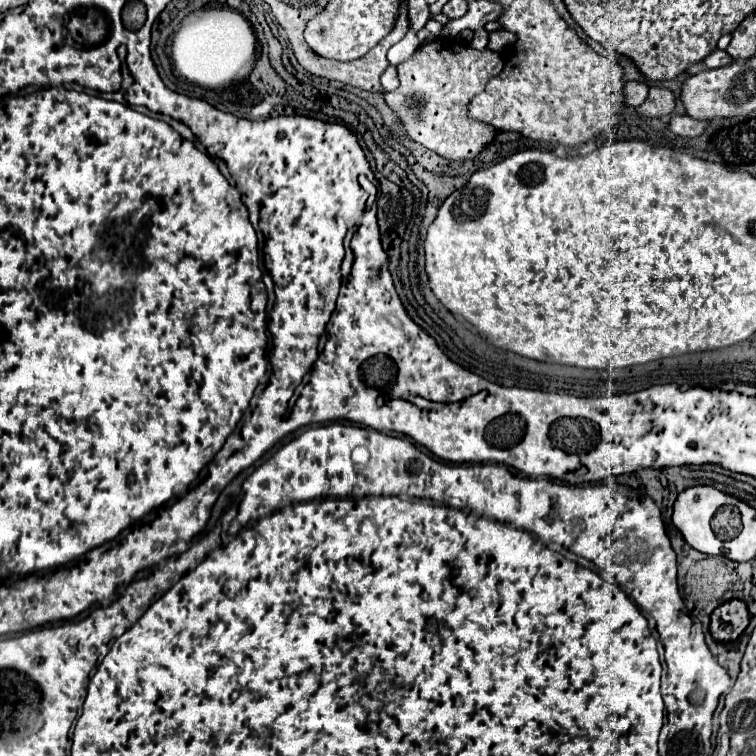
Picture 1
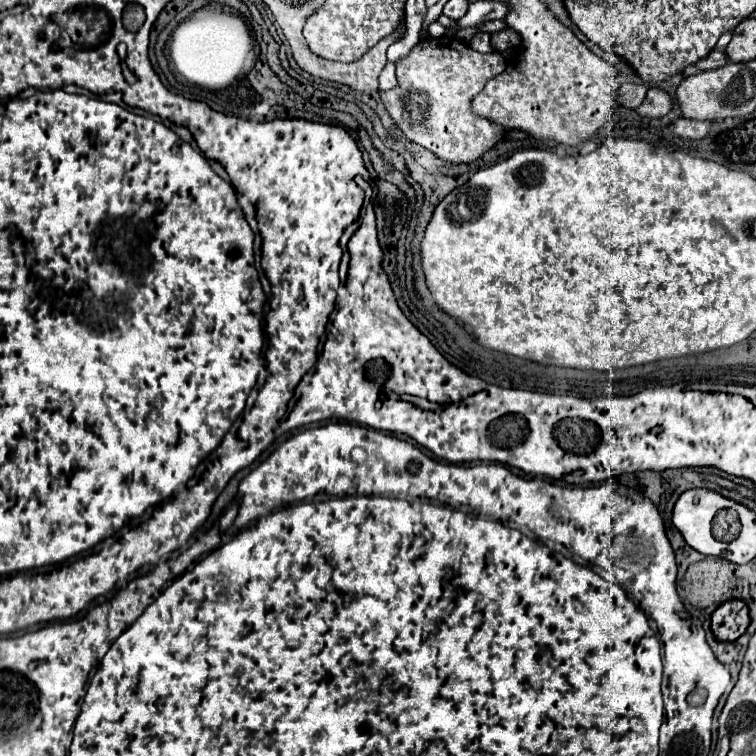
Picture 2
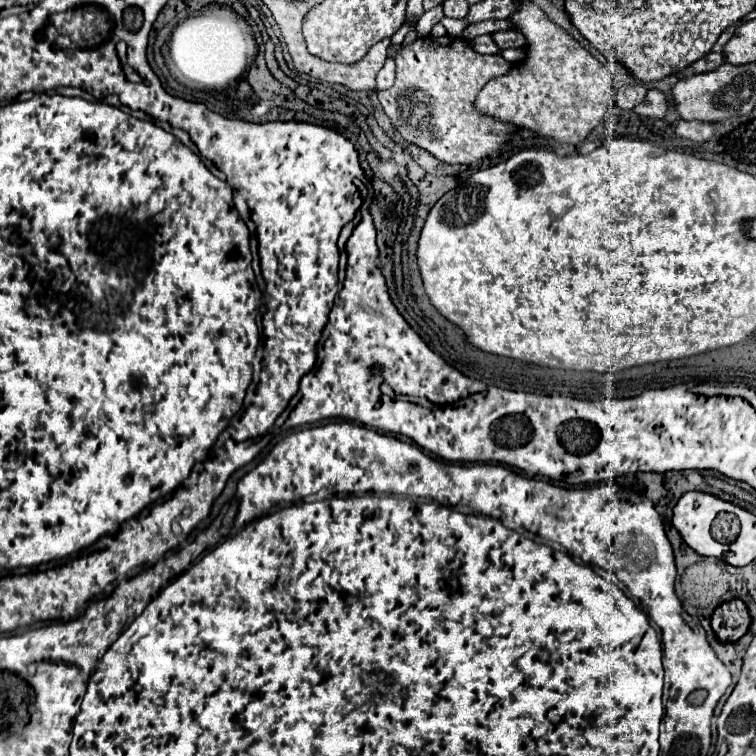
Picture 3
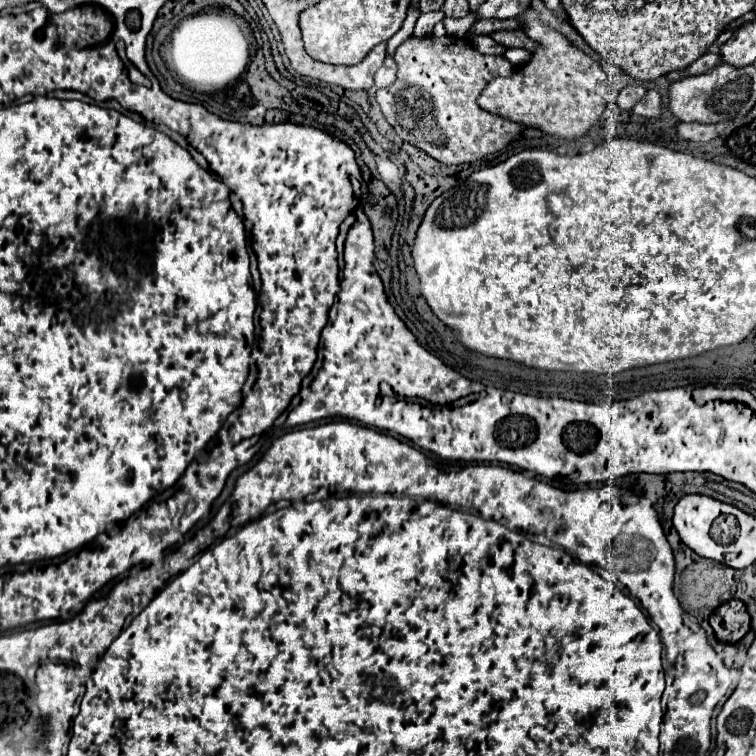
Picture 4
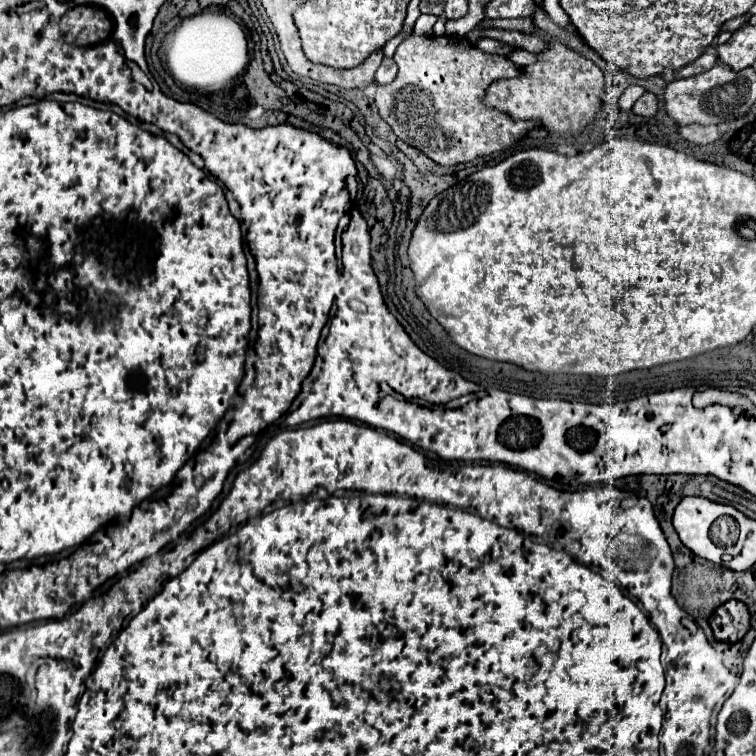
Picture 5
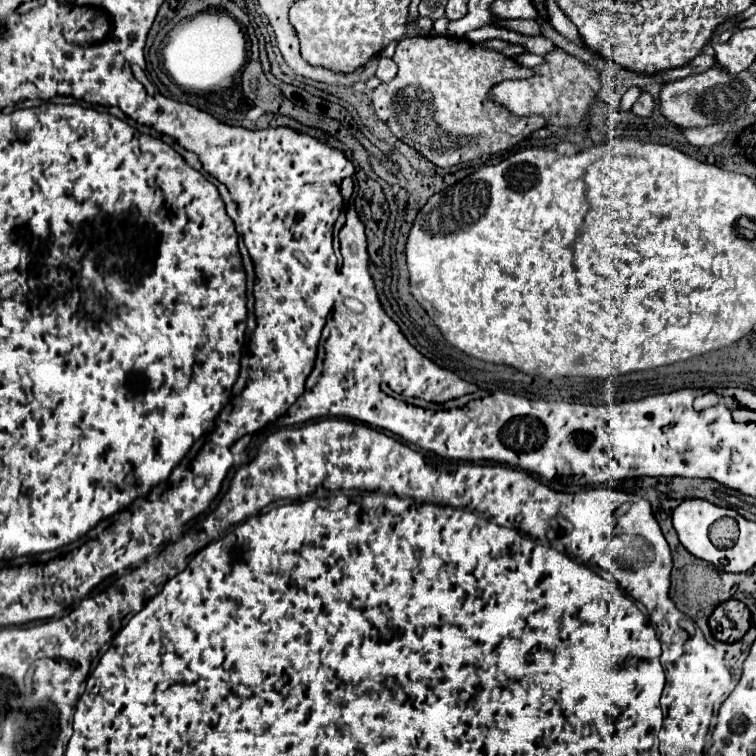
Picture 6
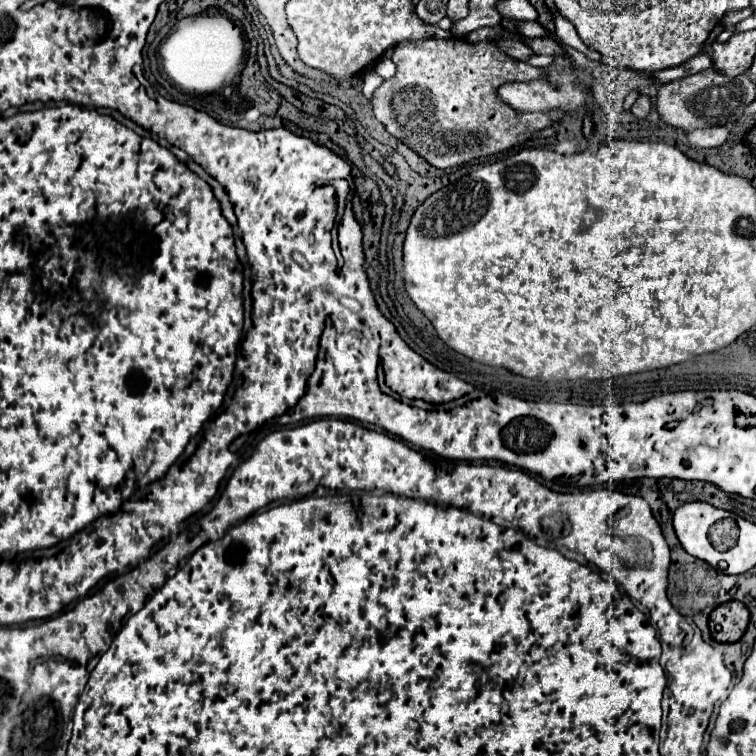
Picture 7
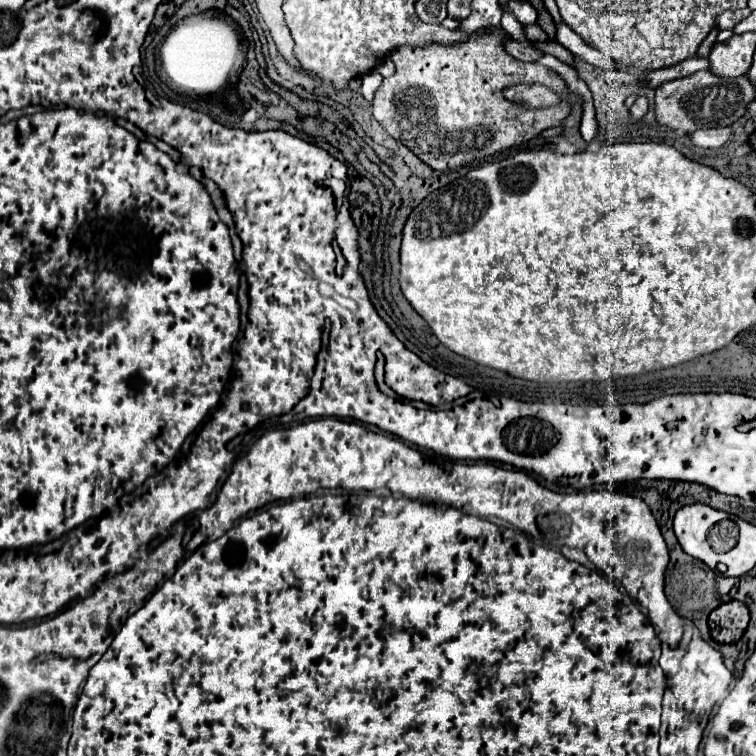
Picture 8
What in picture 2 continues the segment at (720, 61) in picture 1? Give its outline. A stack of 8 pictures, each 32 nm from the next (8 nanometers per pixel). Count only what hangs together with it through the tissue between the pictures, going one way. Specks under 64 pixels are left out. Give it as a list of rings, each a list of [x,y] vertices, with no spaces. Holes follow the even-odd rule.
[[[714,50],[714,52],[710,52],[706,58],[702,58],[696,66],[698,66],[700,70],[714,70],[714,68],[720,68],[720,66],[724,66],[724,64],[728,64],[728,62],[730,62],[730,58],[726,56],[726,52]]]

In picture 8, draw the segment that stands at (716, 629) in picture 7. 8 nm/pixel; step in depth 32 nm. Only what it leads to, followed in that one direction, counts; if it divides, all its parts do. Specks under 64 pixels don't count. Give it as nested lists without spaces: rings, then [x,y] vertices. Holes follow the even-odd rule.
[[[732,600],[732,602],[720,604],[710,614],[710,634],[716,642],[722,642],[722,644],[738,642],[748,626],[748,620],[750,620],[748,608],[742,602]]]

